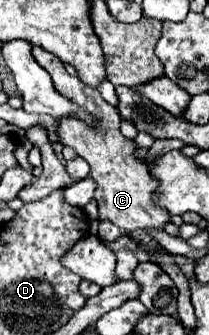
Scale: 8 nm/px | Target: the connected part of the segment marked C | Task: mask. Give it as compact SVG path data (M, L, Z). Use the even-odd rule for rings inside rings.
M35 45L33 57L45 71L49 71L55 89L63 97L69 97L75 105L79 105L83 111L91 113L99 121L99 125L87 125L87 121L79 121L77 117L63 117L63 121L57 121L59 143L65 147L73 147L77 155L87 159L87 163L91 165L89 177L97 183L95 199L99 203L99 219L109 219L123 231L163 227L169 221L169 215L165 209L151 201L151 195L157 189L159 181L155 181L151 173L147 173L147 165L143 165L143 161L135 161L135 157L131 157L131 141L125 139L119 131L121 119L117 109L109 105L95 87L89 87L81 83L77 77L69 75L63 63L53 53L47 53L43 51L43 47Z

